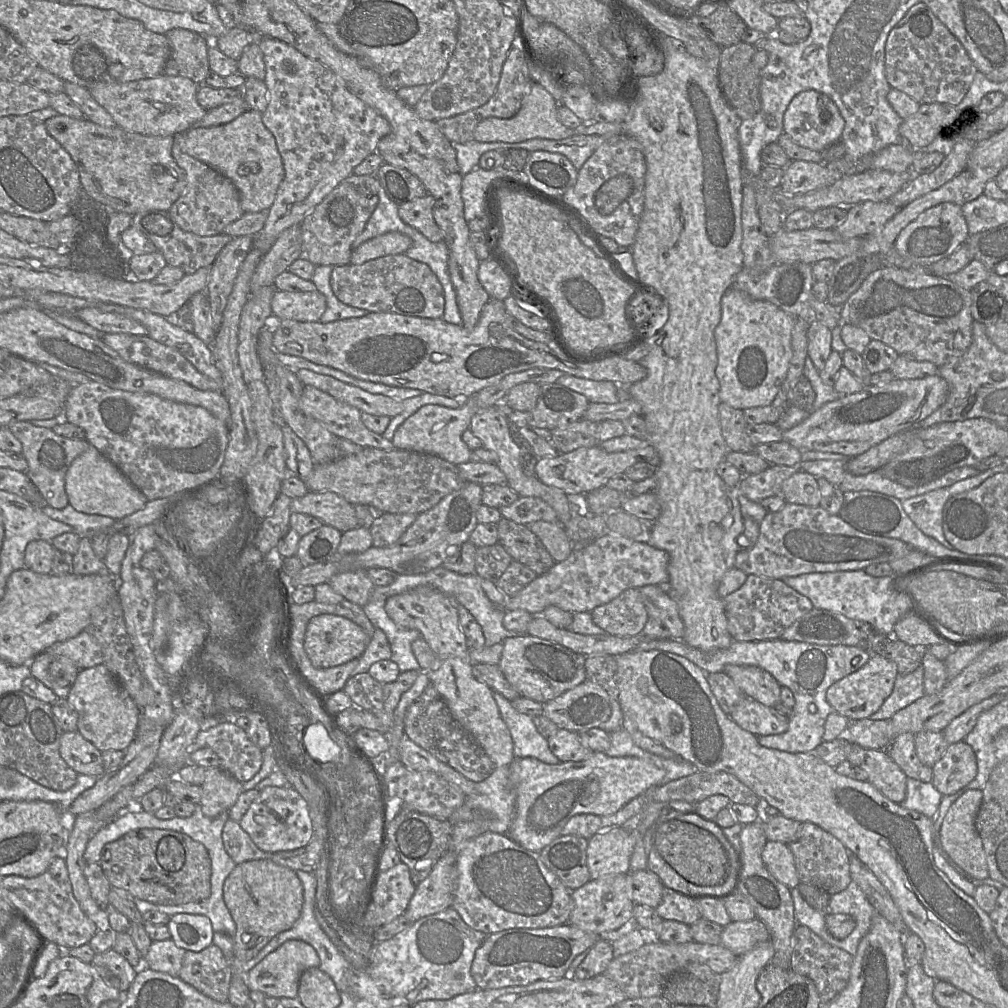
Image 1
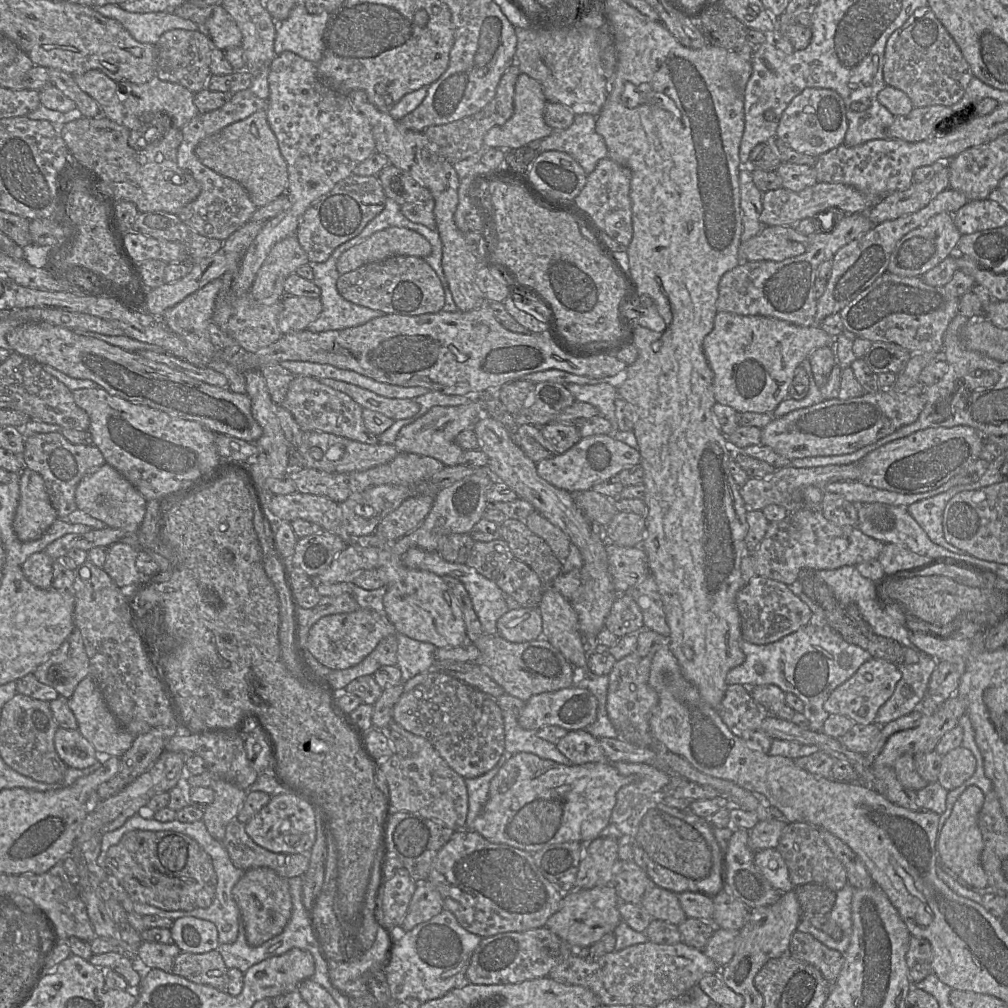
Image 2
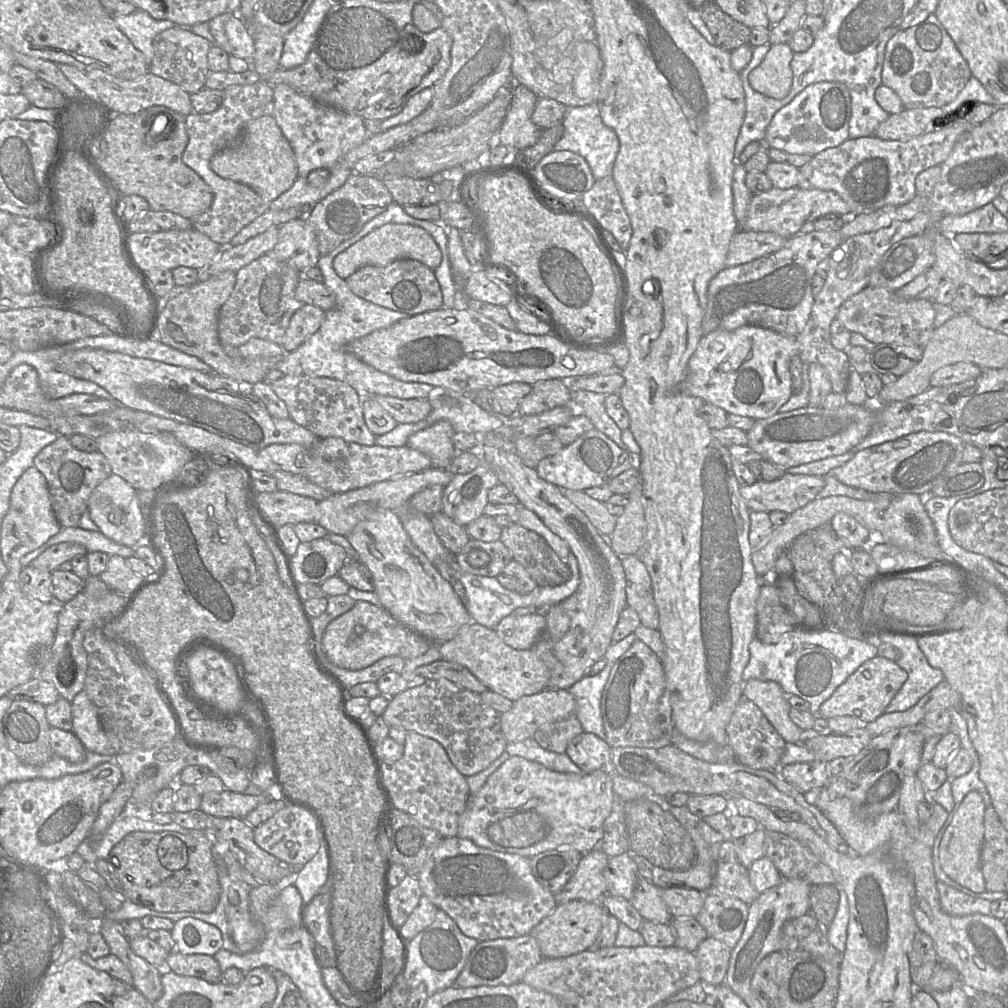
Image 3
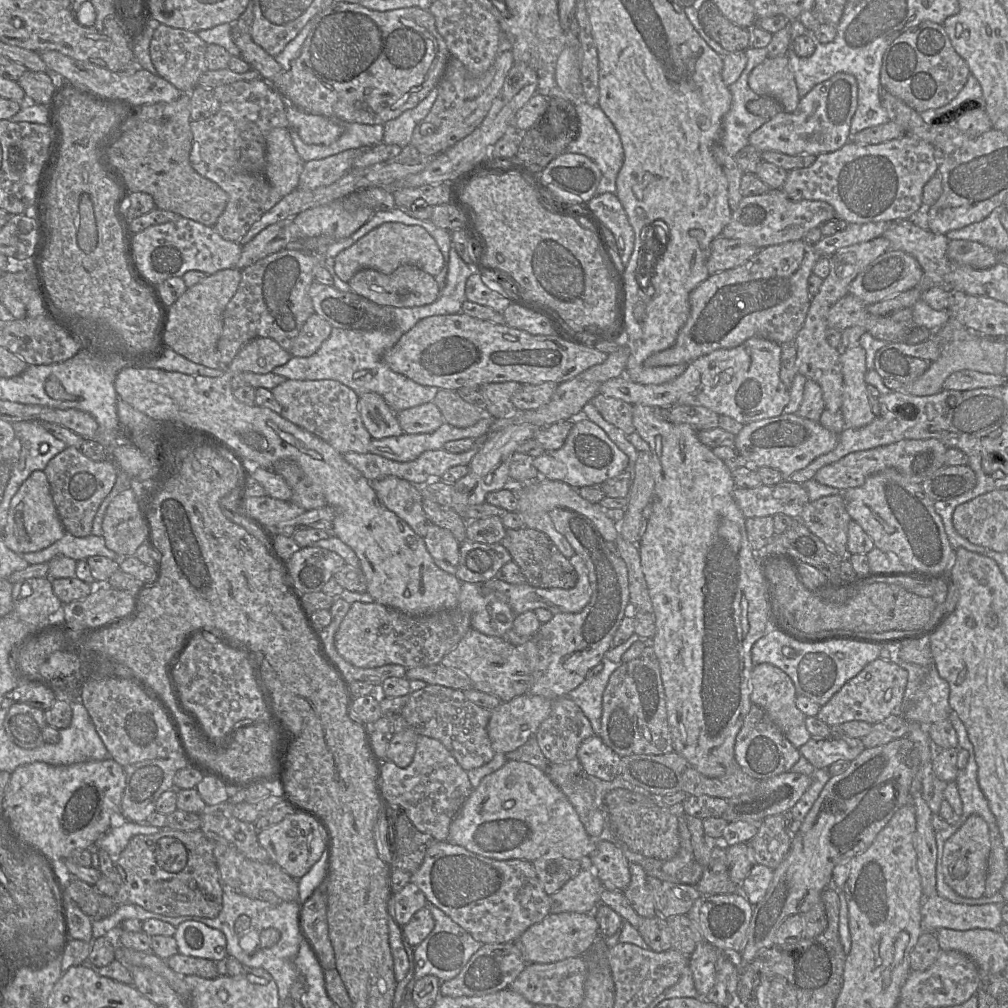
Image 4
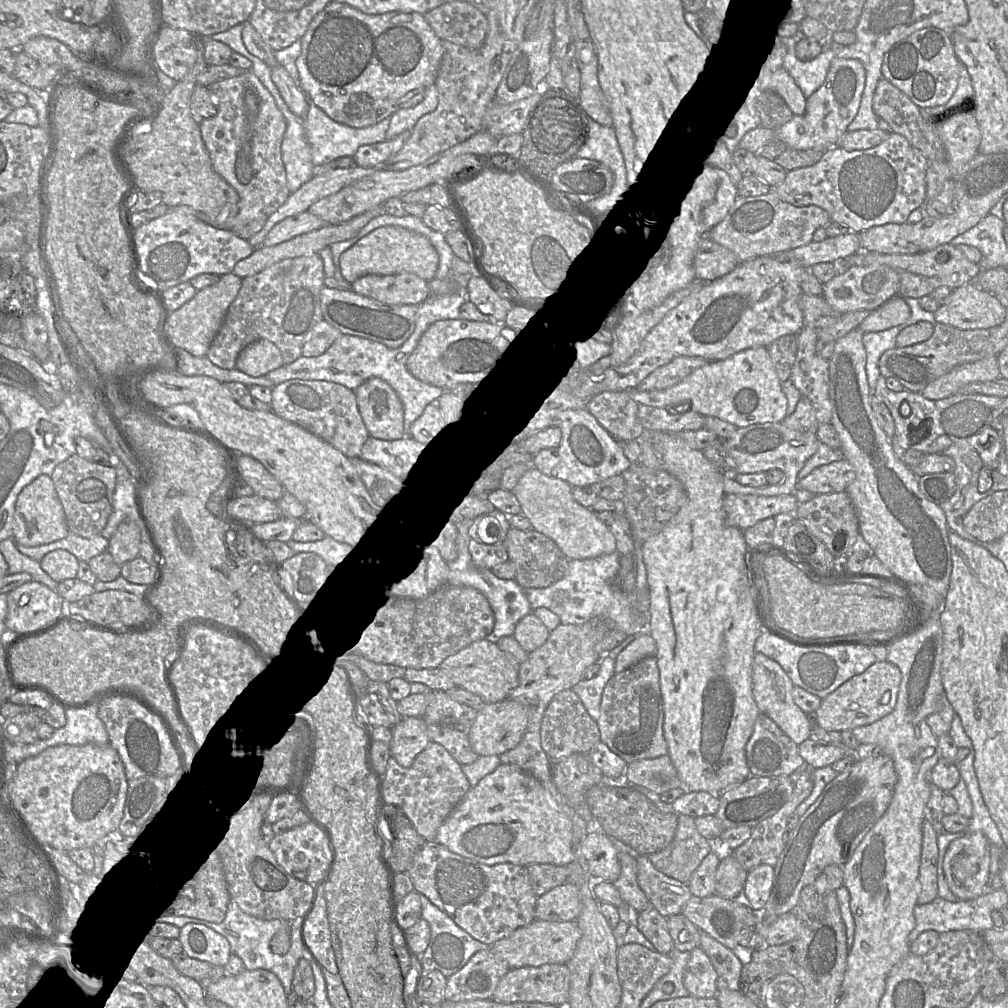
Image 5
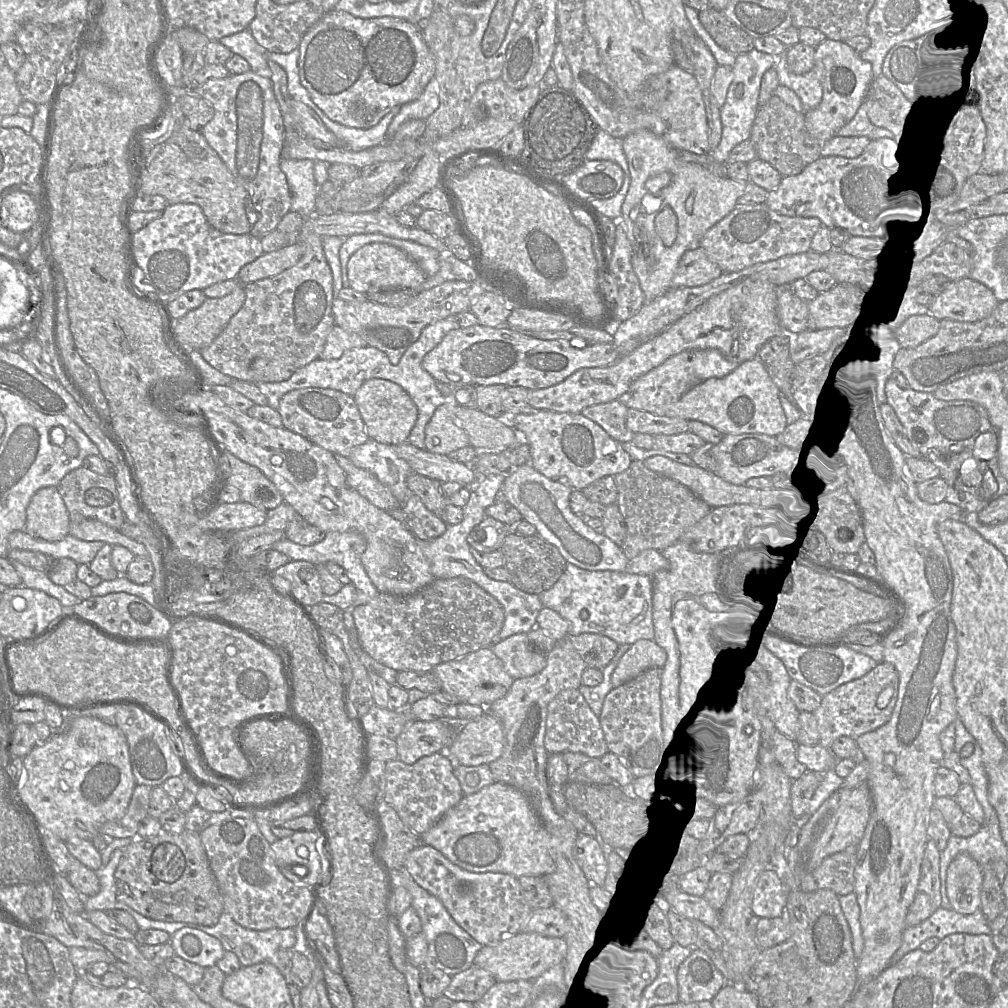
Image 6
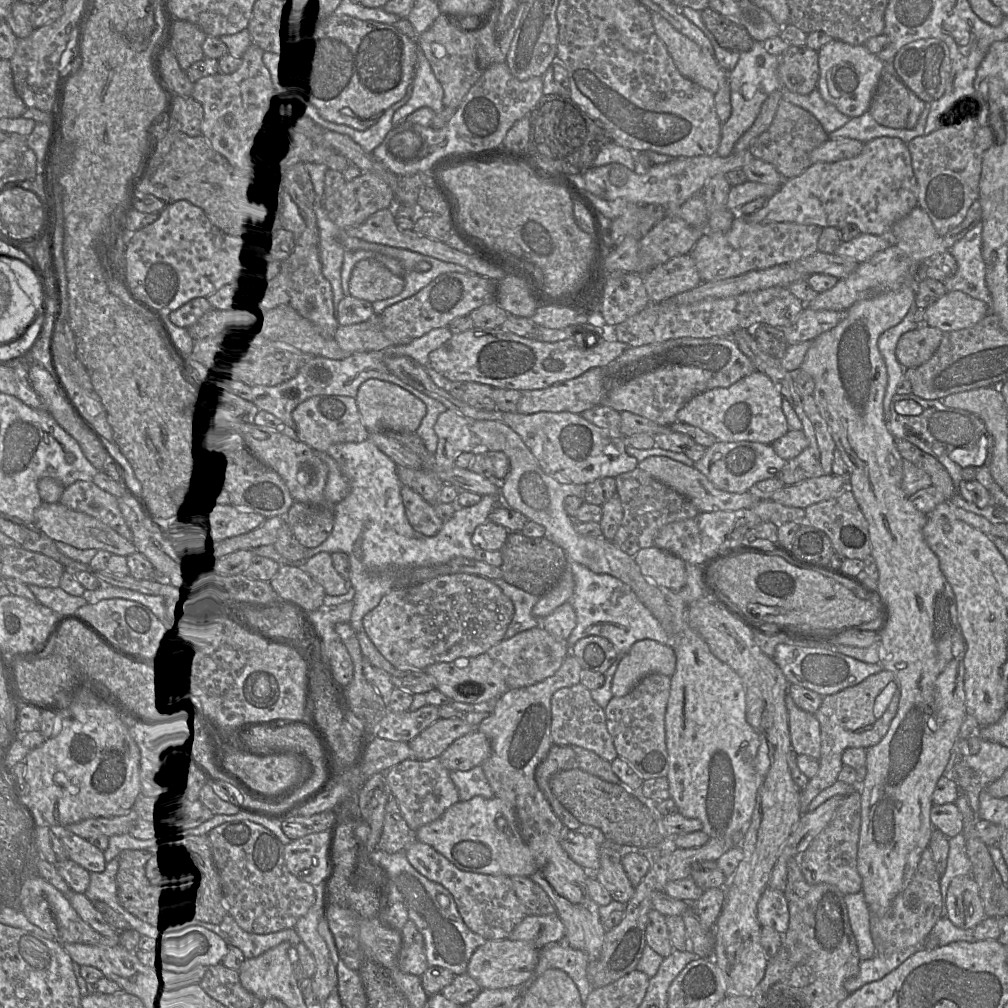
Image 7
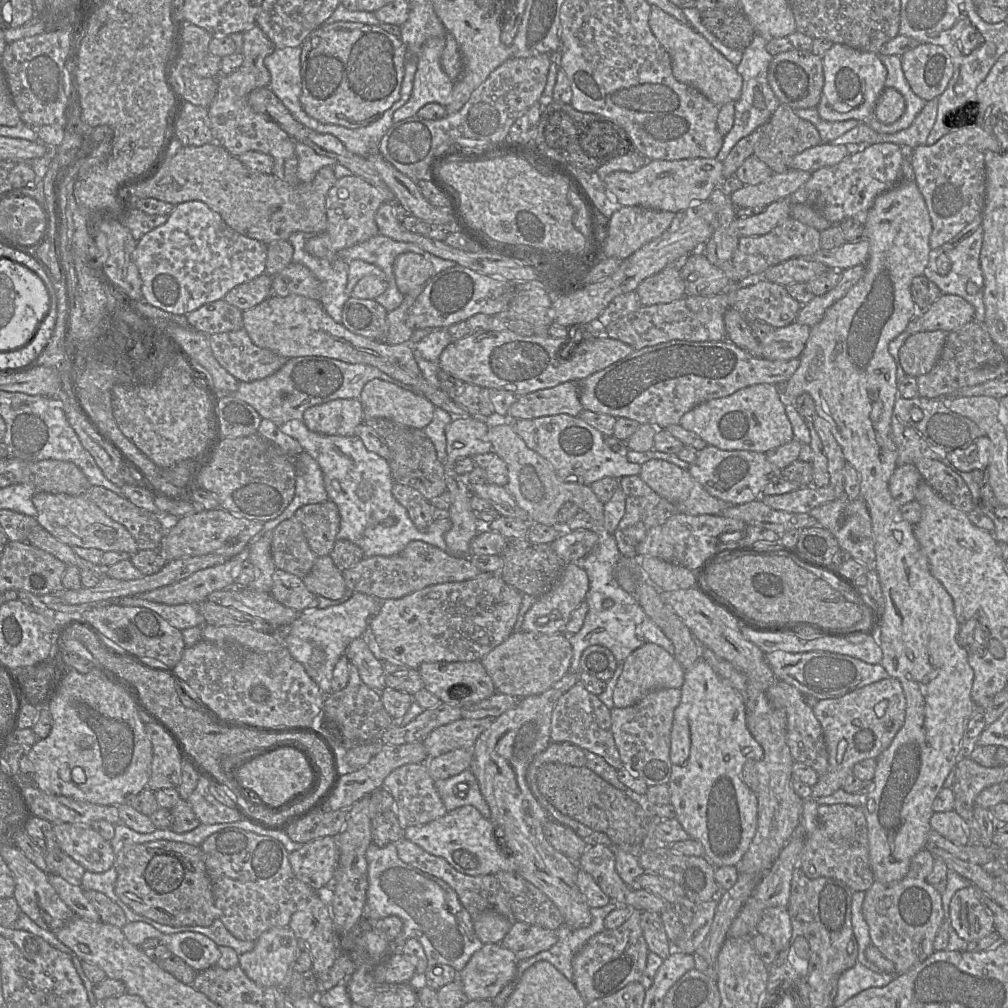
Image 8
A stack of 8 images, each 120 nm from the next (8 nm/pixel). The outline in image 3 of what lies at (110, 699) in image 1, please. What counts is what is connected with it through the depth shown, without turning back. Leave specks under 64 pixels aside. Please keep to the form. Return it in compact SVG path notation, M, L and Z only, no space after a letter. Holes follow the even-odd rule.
M84 690L77 693L72 700L71 713L72 732L80 739L87 751L101 755L116 755L101 726L97 709Z

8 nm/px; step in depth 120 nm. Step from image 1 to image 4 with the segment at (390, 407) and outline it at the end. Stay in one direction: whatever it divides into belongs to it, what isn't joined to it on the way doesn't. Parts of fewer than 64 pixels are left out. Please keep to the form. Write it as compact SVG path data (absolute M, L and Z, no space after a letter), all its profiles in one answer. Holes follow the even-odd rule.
M433 402L395 413L402 430L408 434L431 433L445 422L439 408Z

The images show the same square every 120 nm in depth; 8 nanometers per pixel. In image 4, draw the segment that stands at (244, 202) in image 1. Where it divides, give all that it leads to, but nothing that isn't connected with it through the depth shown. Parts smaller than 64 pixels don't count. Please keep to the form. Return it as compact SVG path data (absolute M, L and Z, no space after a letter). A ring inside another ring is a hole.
M273 128L266 135L265 177L284 197L298 188L305 162L297 153L288 128Z

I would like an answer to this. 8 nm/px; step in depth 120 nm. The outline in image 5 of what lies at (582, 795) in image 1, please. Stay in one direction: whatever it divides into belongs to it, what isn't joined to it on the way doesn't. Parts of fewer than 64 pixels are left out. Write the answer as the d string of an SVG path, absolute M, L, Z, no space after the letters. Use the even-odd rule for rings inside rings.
M500 764L492 773L484 776L475 787L471 787L438 828L435 842L445 846L448 850L455 854L485 865L512 863L523 867L528 867L532 864L554 864L567 866L575 859L573 853L572 824L570 819L559 807L554 804L550 792L543 787L540 781L514 764Z

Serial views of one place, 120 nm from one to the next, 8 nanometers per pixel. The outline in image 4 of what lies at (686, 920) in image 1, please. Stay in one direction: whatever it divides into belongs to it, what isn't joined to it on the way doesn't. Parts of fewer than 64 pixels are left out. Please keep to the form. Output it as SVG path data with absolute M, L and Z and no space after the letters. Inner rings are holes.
M631 857L629 870L631 880L622 893L641 918L656 916L655 899L647 883L648 875L636 858Z

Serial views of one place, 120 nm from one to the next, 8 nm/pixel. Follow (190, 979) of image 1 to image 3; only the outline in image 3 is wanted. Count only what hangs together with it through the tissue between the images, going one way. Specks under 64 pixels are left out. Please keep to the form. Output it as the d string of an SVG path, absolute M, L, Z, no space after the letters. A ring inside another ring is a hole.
M170 951L165 967L178 975L200 978L209 983L223 981L223 972L215 957L211 955Z

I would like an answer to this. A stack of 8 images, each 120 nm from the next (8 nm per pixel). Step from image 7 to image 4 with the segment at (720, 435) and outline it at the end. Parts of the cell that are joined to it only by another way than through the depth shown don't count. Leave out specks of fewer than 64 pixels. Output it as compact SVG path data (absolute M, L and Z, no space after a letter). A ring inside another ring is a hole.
M752 337L737 347L718 349L693 360L681 375L670 382L644 385L621 375L604 382L598 393L631 405L661 408L704 406L718 415L729 416L745 425L784 413L784 407L790 401L790 393L780 379L780 358L780 344Z

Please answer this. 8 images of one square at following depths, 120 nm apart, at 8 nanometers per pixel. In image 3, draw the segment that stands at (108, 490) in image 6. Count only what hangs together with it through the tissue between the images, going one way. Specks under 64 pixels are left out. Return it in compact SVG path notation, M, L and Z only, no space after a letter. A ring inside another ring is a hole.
M60 435L45 446L35 456L34 466L47 481L52 508L61 527L79 527L79 520L88 509L88 500L93 490L112 474L108 460L99 450L78 450L65 435Z

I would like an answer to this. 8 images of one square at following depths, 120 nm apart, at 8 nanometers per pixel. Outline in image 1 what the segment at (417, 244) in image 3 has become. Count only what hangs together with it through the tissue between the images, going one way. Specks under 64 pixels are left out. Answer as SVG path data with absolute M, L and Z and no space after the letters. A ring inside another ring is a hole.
M388 232L367 240L352 250L349 264L361 265L383 256L404 254L411 244L409 236L399 232Z

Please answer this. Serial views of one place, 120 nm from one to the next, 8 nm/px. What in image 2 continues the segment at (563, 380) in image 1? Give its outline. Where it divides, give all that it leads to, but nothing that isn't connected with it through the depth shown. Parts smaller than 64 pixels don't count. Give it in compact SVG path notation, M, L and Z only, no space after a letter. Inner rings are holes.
M604 382L596 385L581 385L574 383L563 384L576 401L586 402L597 408L599 415L605 417L612 425L610 436L619 431L615 415L615 400L618 389L610 383Z

